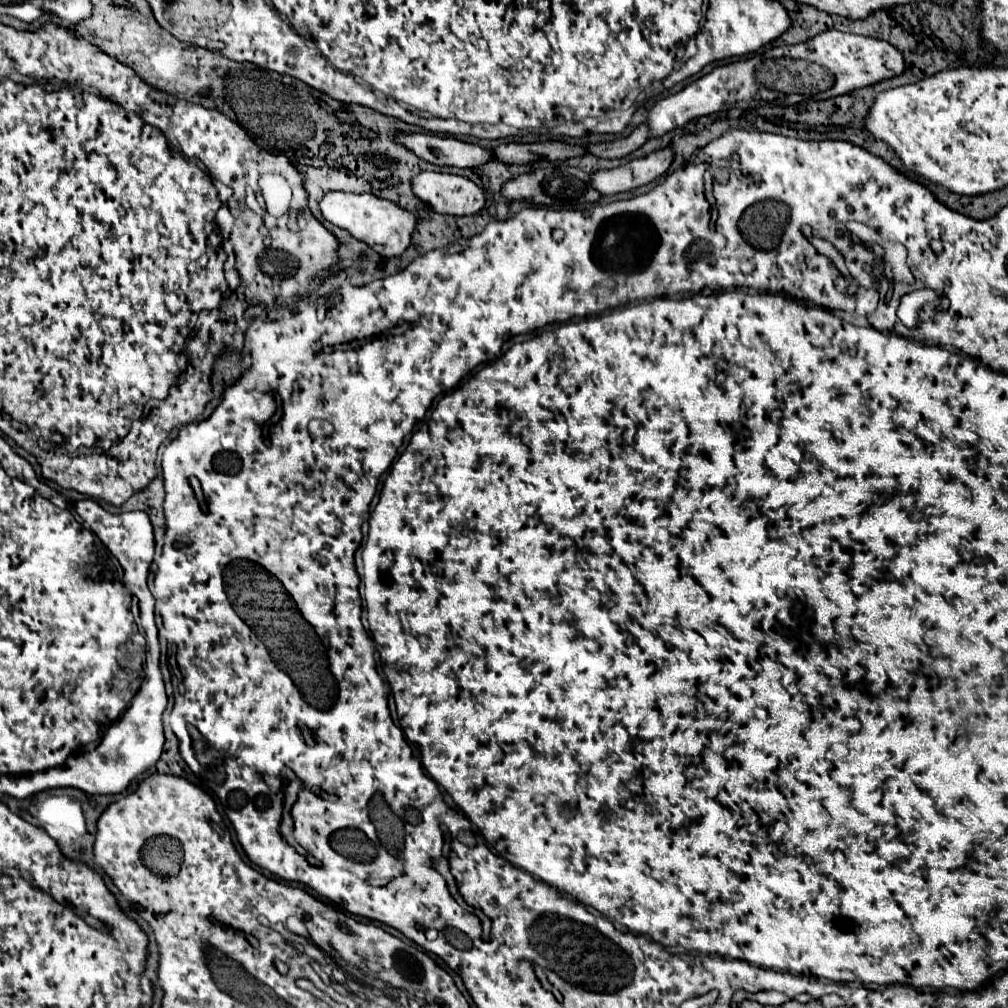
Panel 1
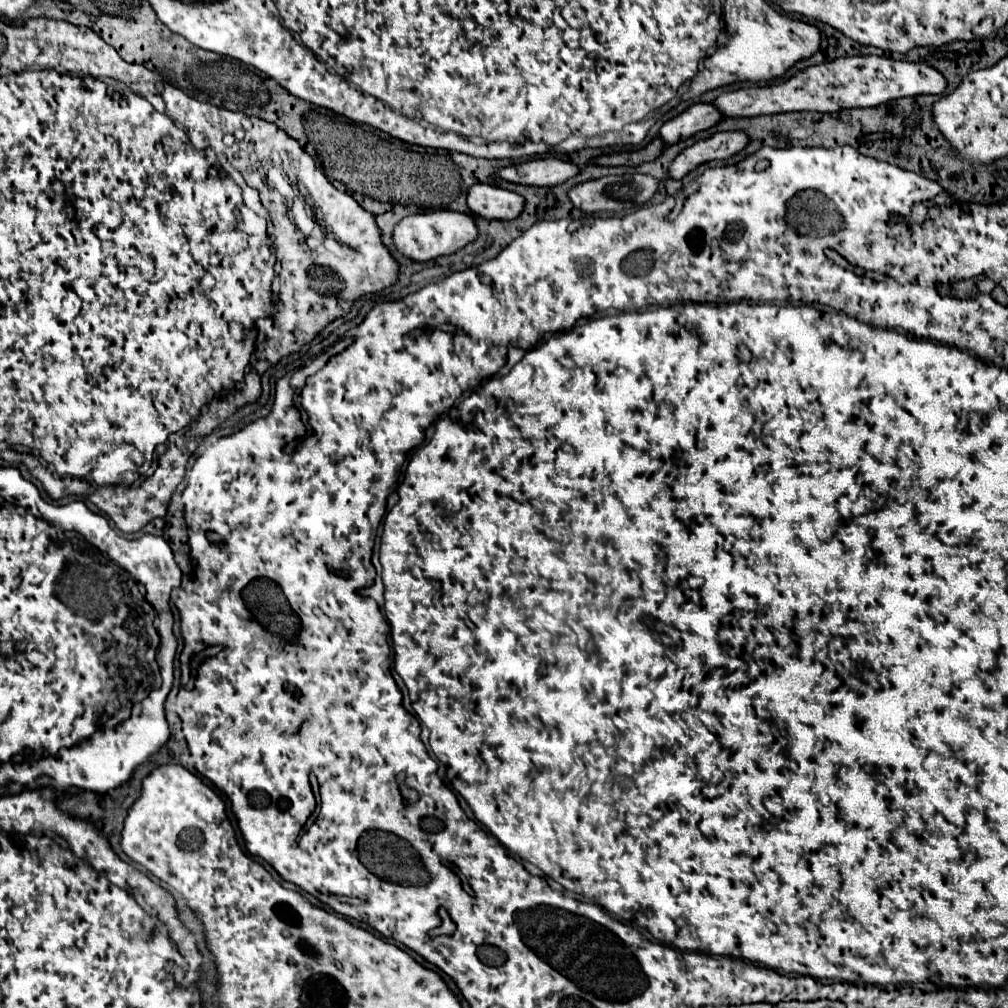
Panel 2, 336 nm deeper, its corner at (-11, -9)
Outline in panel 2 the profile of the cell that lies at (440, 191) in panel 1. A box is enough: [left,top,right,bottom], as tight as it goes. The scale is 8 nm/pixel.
[467,184,523,220]

